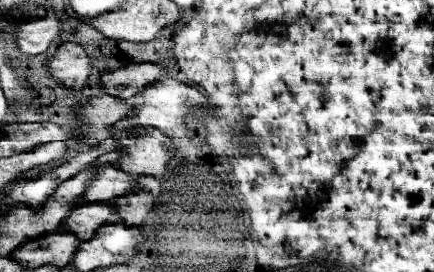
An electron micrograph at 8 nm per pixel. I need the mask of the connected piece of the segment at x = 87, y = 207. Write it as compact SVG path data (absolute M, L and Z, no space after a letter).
M86 202L78 206L78 210L70 214L70 218L66 218L64 230L74 230L78 238L90 240L100 226L112 222L114 212L116 212L114 204L88 204Z

